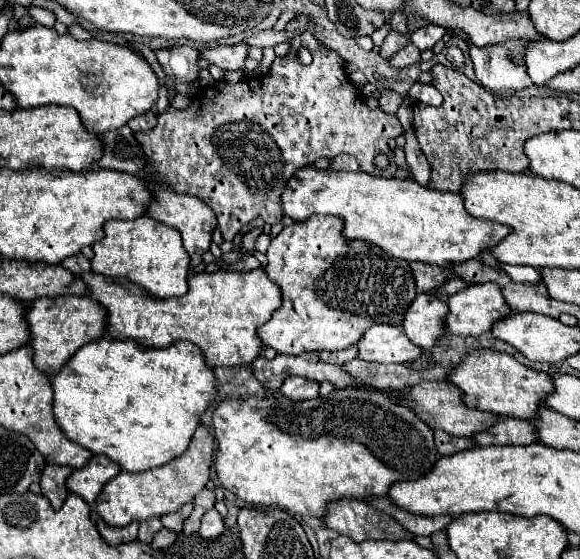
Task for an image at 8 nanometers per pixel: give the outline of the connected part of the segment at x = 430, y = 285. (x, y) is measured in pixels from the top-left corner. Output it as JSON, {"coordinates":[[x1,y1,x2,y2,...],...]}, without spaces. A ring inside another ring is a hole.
{"coordinates":[[412,261,410,269,412,269,412,275,416,279,418,291,422,291,422,293,432,293,438,285,442,285,448,279,446,269,442,269,442,267,434,267,434,265,414,263]]}

